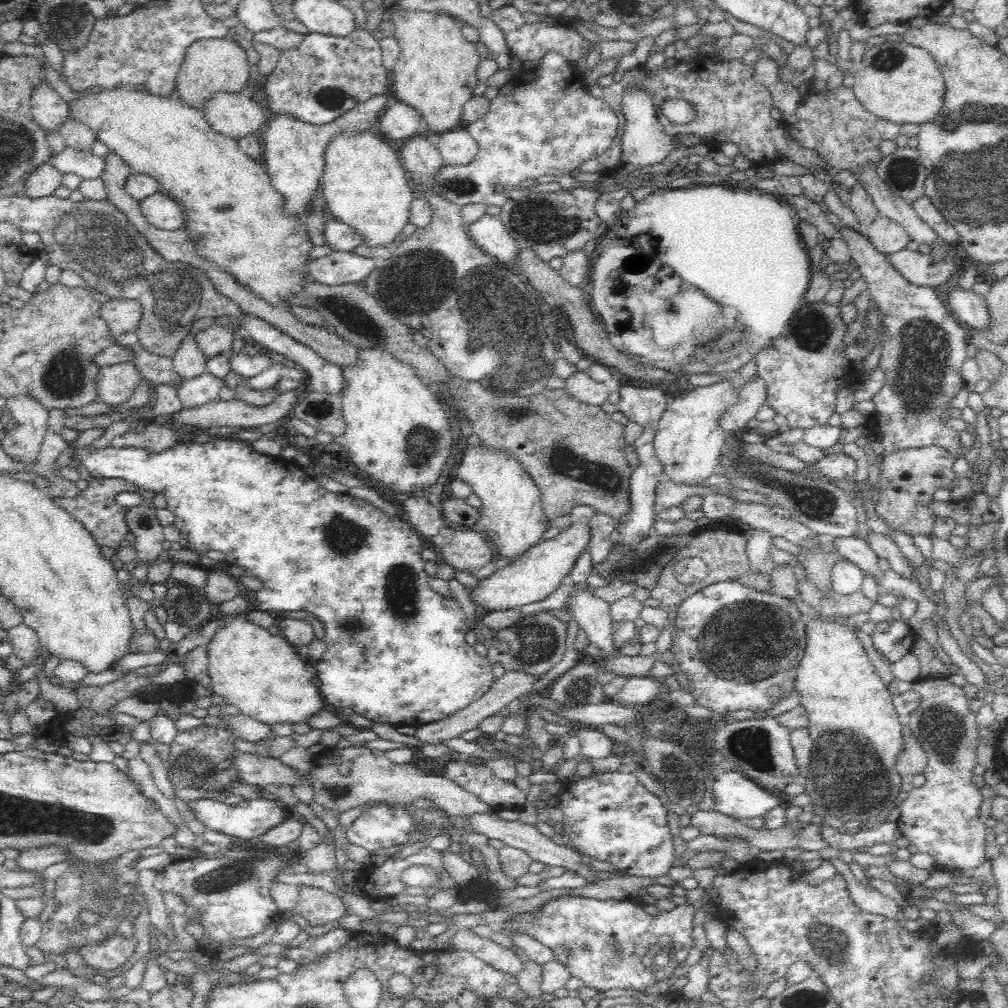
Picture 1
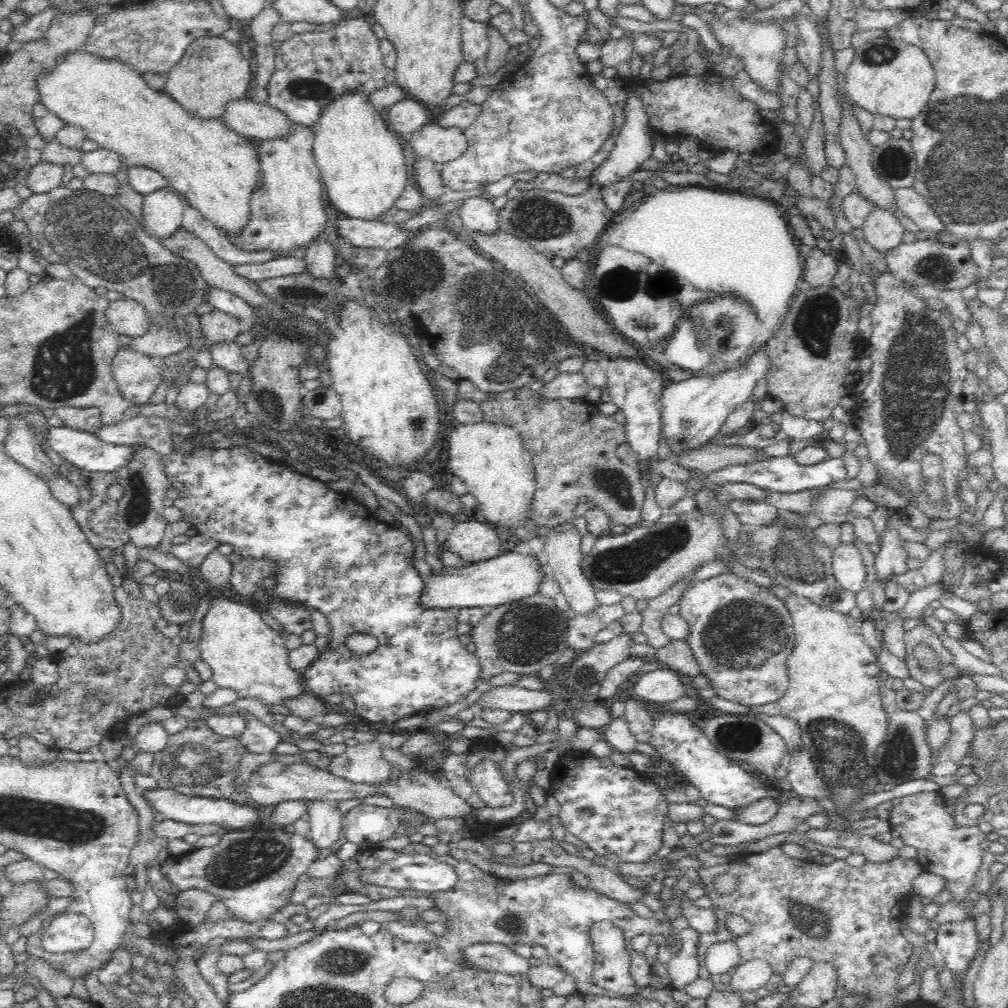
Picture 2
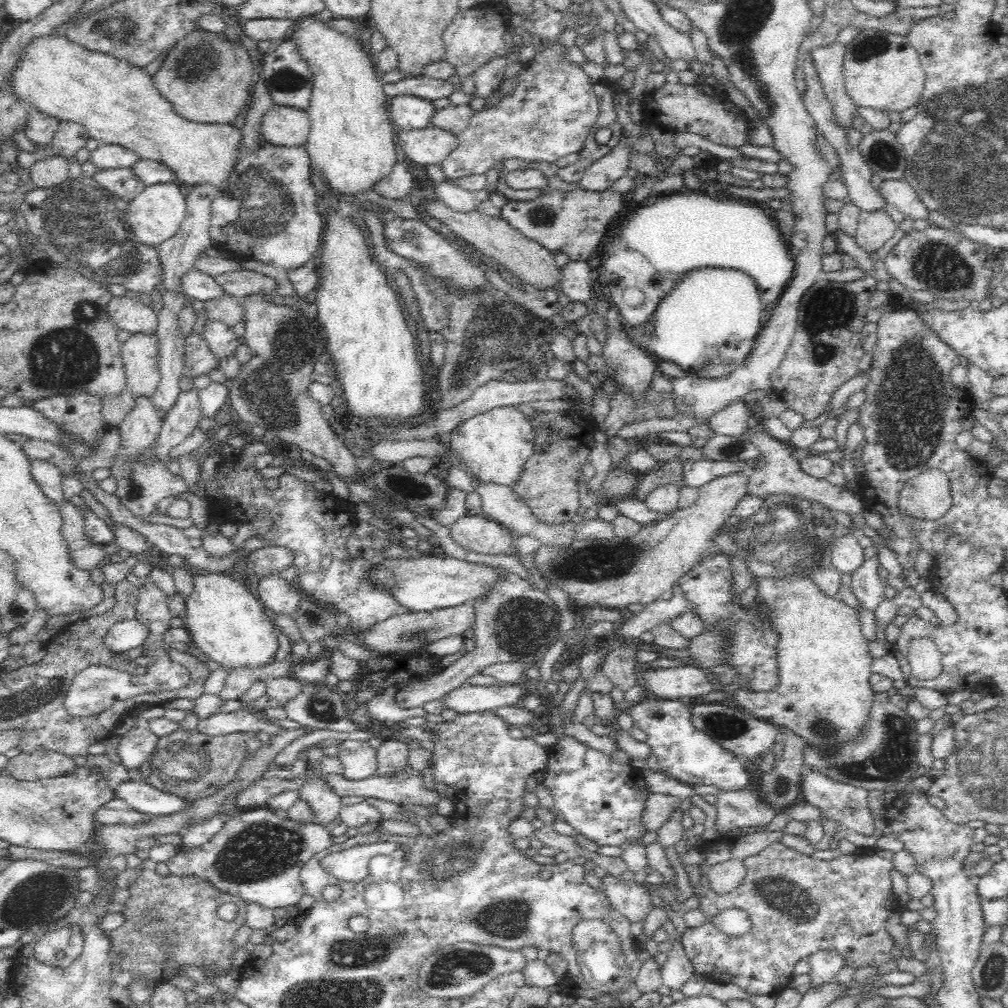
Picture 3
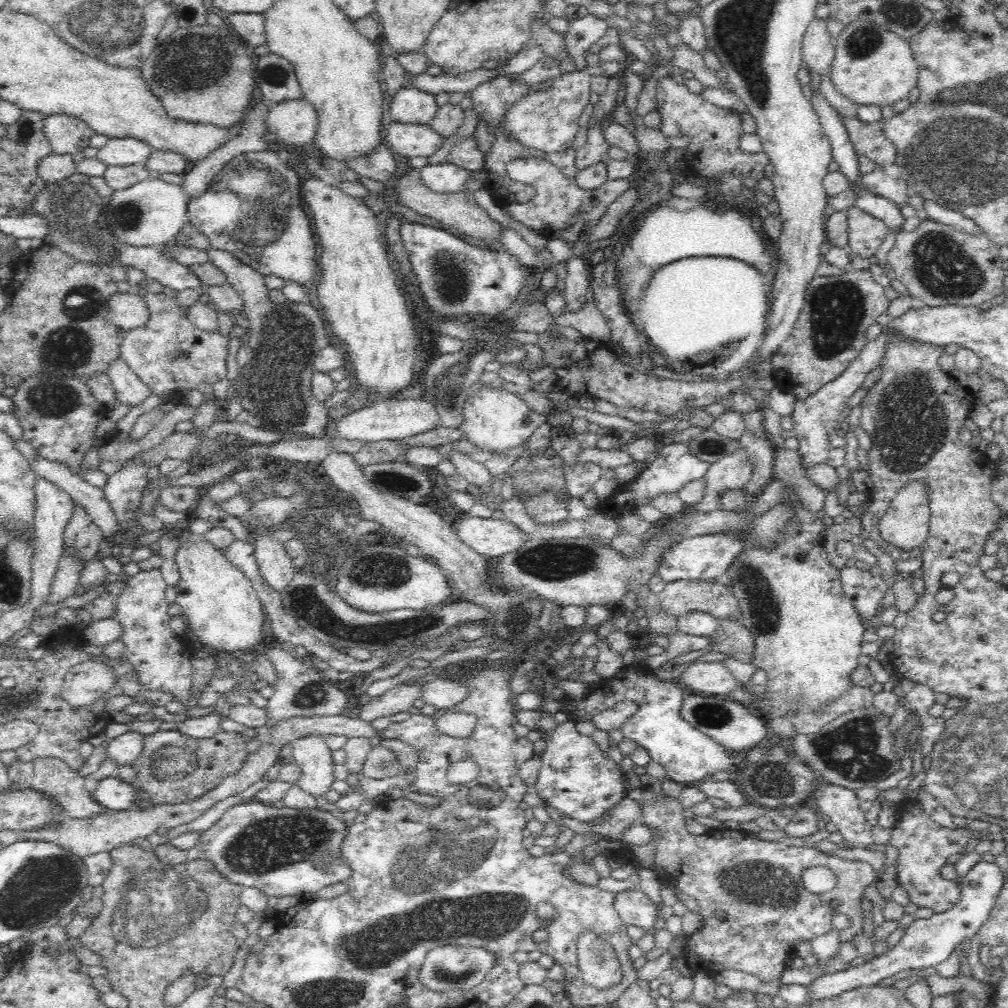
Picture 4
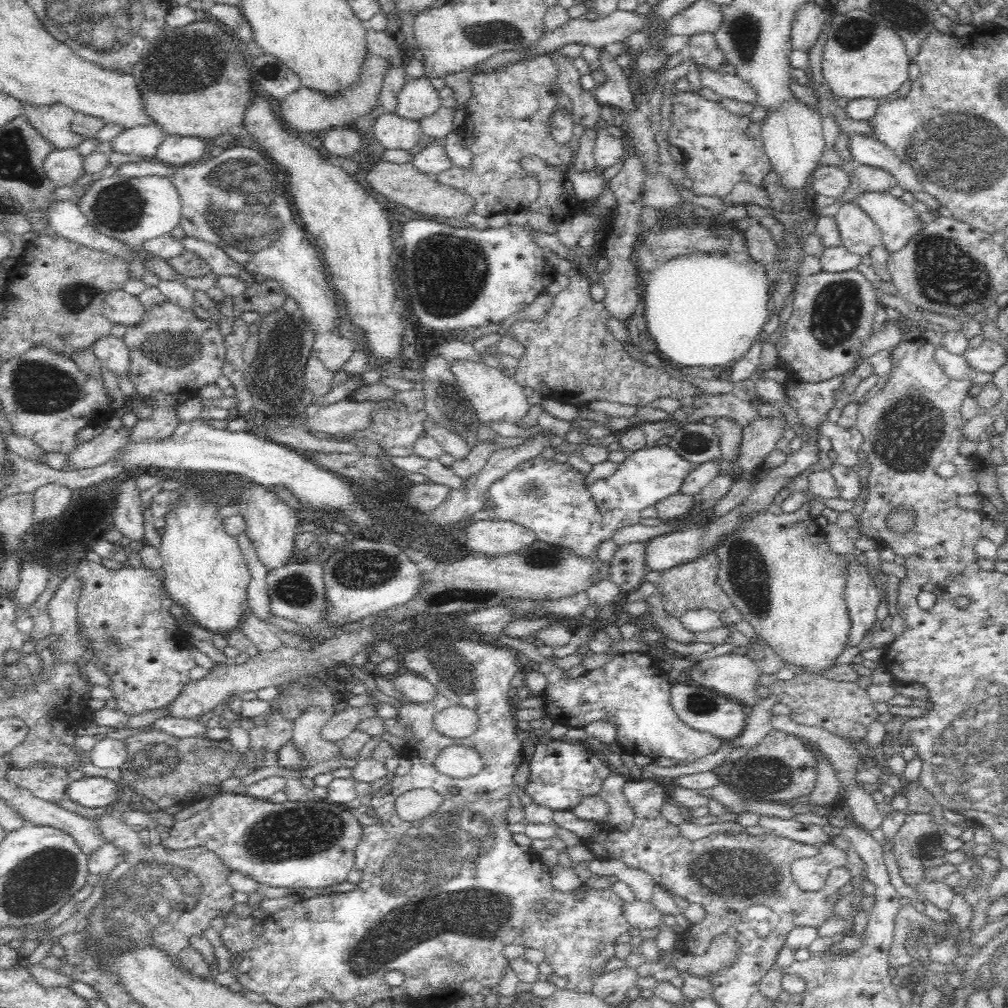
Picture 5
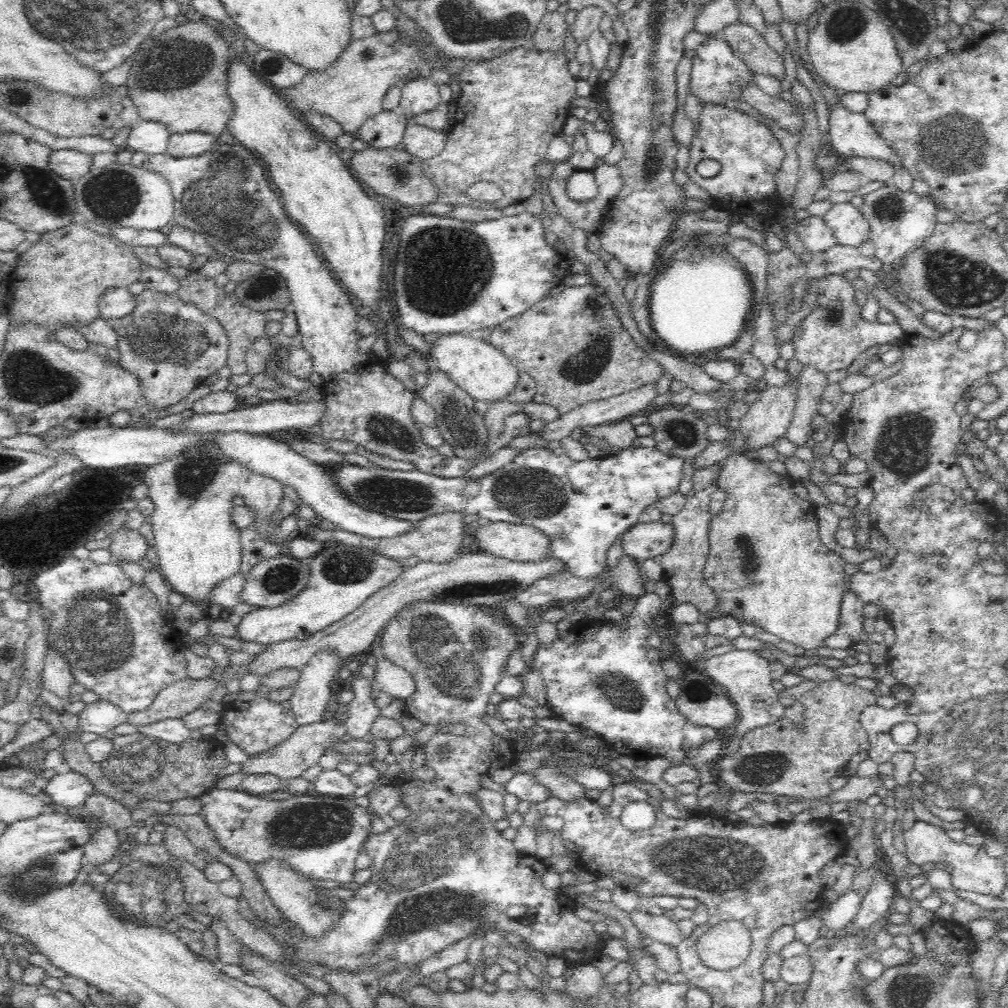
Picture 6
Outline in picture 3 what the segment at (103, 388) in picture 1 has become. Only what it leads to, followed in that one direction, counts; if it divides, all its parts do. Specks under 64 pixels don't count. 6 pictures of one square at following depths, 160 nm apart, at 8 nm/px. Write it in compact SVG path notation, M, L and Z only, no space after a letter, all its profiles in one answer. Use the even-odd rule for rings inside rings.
M155 333L132 334L121 347L125 369L126 388L132 396L148 395L151 398L158 388L159 338Z

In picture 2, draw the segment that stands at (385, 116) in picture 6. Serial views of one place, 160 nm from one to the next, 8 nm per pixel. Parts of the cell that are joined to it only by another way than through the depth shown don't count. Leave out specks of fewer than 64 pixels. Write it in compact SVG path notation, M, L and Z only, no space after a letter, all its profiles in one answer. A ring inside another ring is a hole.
M433 121L409 136L408 146L420 159L446 164L466 152L468 141L459 128L444 128Z

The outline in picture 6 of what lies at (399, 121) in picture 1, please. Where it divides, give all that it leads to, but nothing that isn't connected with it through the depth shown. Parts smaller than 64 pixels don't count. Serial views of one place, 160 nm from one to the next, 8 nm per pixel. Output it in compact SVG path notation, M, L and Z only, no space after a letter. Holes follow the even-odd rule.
M430 76L406 82L402 88L399 112L405 116L416 116L434 110L441 104L438 87Z

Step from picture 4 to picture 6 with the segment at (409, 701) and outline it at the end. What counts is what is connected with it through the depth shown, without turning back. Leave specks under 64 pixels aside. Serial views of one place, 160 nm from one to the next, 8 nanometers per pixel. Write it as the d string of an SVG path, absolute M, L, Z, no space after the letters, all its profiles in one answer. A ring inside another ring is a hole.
M333 719L298 727L290 738L278 744L278 746L258 756L241 761L240 773L244 775L270 774L276 776L279 780L284 779L286 782L289 779L302 777L306 770L319 765L318 759L323 755L323 752L334 746L338 739L341 740L346 732L344 721L335 722Z

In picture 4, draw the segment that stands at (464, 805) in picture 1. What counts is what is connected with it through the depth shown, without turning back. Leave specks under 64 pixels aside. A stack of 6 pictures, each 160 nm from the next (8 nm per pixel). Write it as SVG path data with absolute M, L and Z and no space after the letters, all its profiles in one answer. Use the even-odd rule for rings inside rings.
M354 737L349 738L343 750L345 751L345 766L348 768L349 775L345 782L350 786L353 791L363 793L362 786L360 785L360 776L362 776L362 768L366 763L368 753L373 747L370 745L369 738Z

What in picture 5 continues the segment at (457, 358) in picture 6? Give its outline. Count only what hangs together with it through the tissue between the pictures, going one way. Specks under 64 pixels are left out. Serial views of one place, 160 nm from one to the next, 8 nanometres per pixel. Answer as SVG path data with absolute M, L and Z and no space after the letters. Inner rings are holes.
M458 358L458 360L450 360L449 364L450 371L456 378L456 386L464 392L467 400L470 401L482 426L488 426L490 422L498 422L497 420L518 424L518 421L531 407L523 387L512 377L512 373L488 366L483 360L476 362L476 360Z

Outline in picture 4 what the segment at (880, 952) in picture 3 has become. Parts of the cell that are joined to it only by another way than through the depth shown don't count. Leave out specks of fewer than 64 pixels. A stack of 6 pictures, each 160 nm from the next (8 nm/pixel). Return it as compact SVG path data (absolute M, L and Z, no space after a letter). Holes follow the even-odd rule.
M650 785L646 788L641 786L627 790L626 798L640 805L643 824L654 832L652 840L648 843L648 846L654 850L651 869L648 871L658 876L662 883L669 883L679 892L697 900L698 914L702 918L701 928L698 932L687 936L685 946L686 954L694 956L690 958L690 964L698 965L701 971L741 970L758 976L760 982L766 983L780 977L784 969L788 968L794 941L811 941L821 934L834 931L832 926L834 916L844 914L850 920L850 926L838 932L840 942L853 942L854 936L863 932L864 916L860 900L864 898L864 888L879 880L876 871L868 862L843 860L822 853L814 847L785 846L783 843L752 838L752 834L740 834L740 831L729 829L720 838L705 833L693 836L686 828L679 800L669 796L664 789L656 796L656 792ZM812 865L828 865L834 871L837 881L830 892L814 894L801 885L800 873L803 868ZM830 901L836 902L837 906L830 908ZM718 910L727 915L724 920L715 917ZM745 928L746 932L743 934Z

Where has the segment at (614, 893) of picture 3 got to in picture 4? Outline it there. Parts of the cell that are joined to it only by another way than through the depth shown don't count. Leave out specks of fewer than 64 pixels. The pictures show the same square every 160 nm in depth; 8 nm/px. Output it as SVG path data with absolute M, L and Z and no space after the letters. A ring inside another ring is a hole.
M638 887L616 896L615 910L626 927L637 926L649 931L658 920L658 909Z

